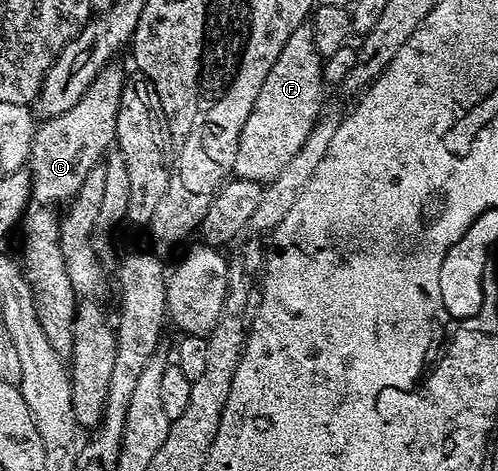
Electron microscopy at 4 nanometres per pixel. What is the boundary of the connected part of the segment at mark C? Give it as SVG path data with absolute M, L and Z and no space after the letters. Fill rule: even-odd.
M118 64L106 66L98 73L96 80L88 84L88 92L84 92L84 96L80 96L80 100L76 100L76 104L72 104L68 112L60 112L60 116L45 119L35 129L28 159L28 173L31 199L37 205L52 206L55 205L54 202L62 200L66 202L73 198L75 192L84 183L88 172L97 167L103 161L107 151L115 145L116 116L120 112L120 96L124 92L127 77L127 71L122 71Z

